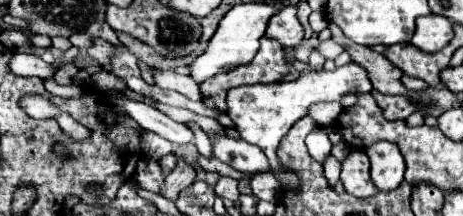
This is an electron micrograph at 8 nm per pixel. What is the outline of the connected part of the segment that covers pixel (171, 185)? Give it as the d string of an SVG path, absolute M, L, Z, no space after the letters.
M176 157L176 167L174 167L174 171L170 171L166 175L166 183L160 193L168 199L176 199L178 193L182 189L190 187L190 183L194 183L194 181L196 181L196 169L182 157Z

